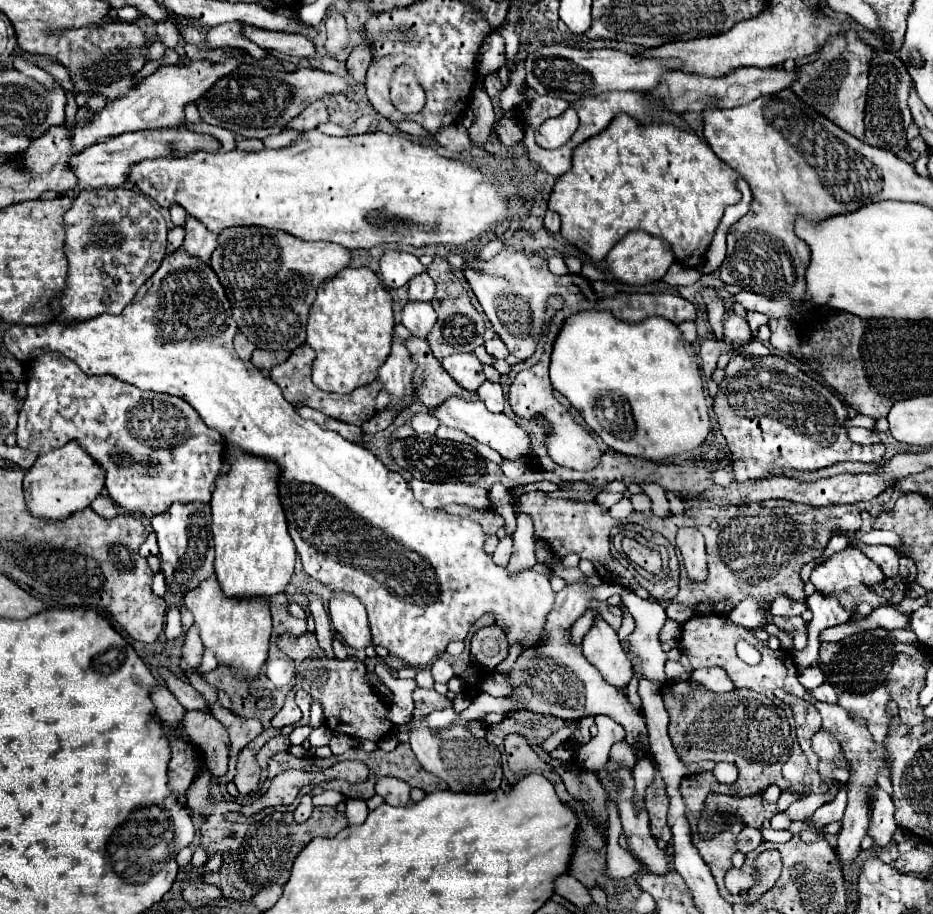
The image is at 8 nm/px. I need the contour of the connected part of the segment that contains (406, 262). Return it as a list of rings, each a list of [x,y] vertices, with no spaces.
[[[386,249],[380,257],[380,279],[386,289],[398,289],[406,285],[408,279],[412,279],[412,275],[418,275],[420,271],[424,271],[424,267],[412,253]]]

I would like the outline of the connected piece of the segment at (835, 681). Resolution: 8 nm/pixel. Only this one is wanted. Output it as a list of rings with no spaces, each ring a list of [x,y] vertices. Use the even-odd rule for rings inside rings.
[[[872,629],[862,631],[858,635],[850,635],[838,643],[822,643],[818,659],[820,667],[828,675],[828,683],[836,689],[836,693],[868,693],[884,683],[888,671],[896,661],[896,655],[898,653],[894,647],[894,639],[882,629]]]

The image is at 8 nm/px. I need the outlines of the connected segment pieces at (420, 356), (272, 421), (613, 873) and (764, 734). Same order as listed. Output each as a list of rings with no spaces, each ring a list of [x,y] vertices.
[[[412,335],[410,339],[404,341],[404,345],[410,351],[410,357],[418,365],[418,369],[414,371],[414,379],[412,379],[416,393],[418,393],[416,397],[428,409],[448,399],[448,395],[470,395],[444,371],[444,367],[440,367],[440,361],[432,355],[426,339]]]
[[[178,249],[178,251],[172,251],[164,257],[164,261],[160,263],[158,271],[150,277],[144,293],[138,293],[136,295],[136,301],[132,305],[128,305],[120,315],[100,315],[88,323],[72,323],[72,327],[64,327],[62,323],[44,323],[44,325],[34,325],[34,327],[16,327],[12,325],[6,335],[4,335],[4,345],[6,349],[18,359],[26,359],[26,353],[32,353],[32,351],[58,351],[62,353],[64,357],[68,357],[70,361],[74,361],[84,373],[88,375],[114,375],[126,383],[132,383],[136,385],[138,389],[146,389],[146,391],[156,391],[156,393],[168,393],[168,395],[176,395],[180,399],[184,399],[186,403],[190,403],[196,413],[202,417],[202,421],[216,429],[228,447],[234,447],[234,449],[242,449],[244,453],[248,455],[254,455],[254,457],[262,457],[262,459],[268,459],[272,463],[276,463],[280,467],[280,477],[278,477],[278,493],[280,493],[280,503],[284,507],[284,513],[286,513],[286,521],[288,521],[288,531],[290,531],[290,537],[292,541],[296,543],[296,551],[302,559],[302,565],[304,565],[304,571],[314,577],[318,581],[318,577],[322,577],[322,583],[326,583],[330,589],[350,589],[368,609],[368,621],[370,621],[370,633],[372,633],[372,643],[376,647],[384,647],[388,649],[388,653],[404,659],[410,667],[424,667],[428,665],[430,661],[434,661],[436,657],[440,657],[448,643],[452,641],[464,641],[466,633],[469,632],[471,625],[475,623],[477,619],[480,619],[484,613],[492,613],[494,615],[494,625],[502,627],[504,633],[506,633],[506,639],[508,639],[508,645],[516,645],[520,643],[522,649],[530,649],[530,647],[538,647],[542,641],[544,641],[544,631],[546,631],[546,619],[554,607],[554,599],[556,599],[556,593],[552,591],[550,587],[550,581],[548,581],[548,575],[544,573],[538,573],[534,569],[524,569],[524,571],[518,571],[518,573],[510,573],[506,567],[500,567],[492,561],[492,555],[488,555],[484,551],[484,541],[486,541],[486,535],[482,531],[482,527],[468,519],[468,517],[460,517],[460,515],[450,515],[442,509],[436,509],[436,511],[428,511],[422,507],[422,503],[418,503],[414,497],[412,497],[412,491],[408,487],[408,483],[404,481],[404,477],[396,471],[390,471],[374,453],[370,453],[368,449],[360,447],[360,445],[354,445],[350,441],[346,441],[344,437],[340,437],[338,433],[334,431],[324,431],[320,429],[314,421],[306,421],[302,417],[298,417],[294,413],[294,407],[282,397],[282,391],[280,387],[276,387],[268,377],[264,377],[260,373],[260,369],[256,369],[250,361],[242,361],[238,355],[236,355],[236,349],[234,349],[234,335],[238,333],[238,325],[236,325],[236,319],[232,317],[232,305],[226,297],[226,291],[224,287],[220,285],[214,269],[210,267],[210,263],[202,261],[200,257],[196,255],[188,255],[186,251]]]
[[[608,795],[606,799],[606,809],[608,809],[608,837],[606,837],[606,869],[608,877],[618,881],[622,877],[636,875],[642,865],[630,855],[630,851],[622,849],[618,843],[618,835],[622,835],[622,825],[620,825],[620,815],[618,815],[618,805],[616,801]]]
[[[694,681],[662,685],[664,707],[670,715],[668,735],[674,741],[682,761],[726,761],[738,767],[738,781],[734,783],[734,797],[760,795],[766,787],[778,785],[782,791],[802,795],[804,789],[786,783],[780,777],[782,765],[790,759],[790,745],[786,743],[786,731],[780,723],[786,723],[786,711],[774,705],[766,695],[734,689],[730,693],[710,693]]]

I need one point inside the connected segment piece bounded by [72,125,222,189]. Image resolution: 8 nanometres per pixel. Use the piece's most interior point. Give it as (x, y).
(110, 162)

